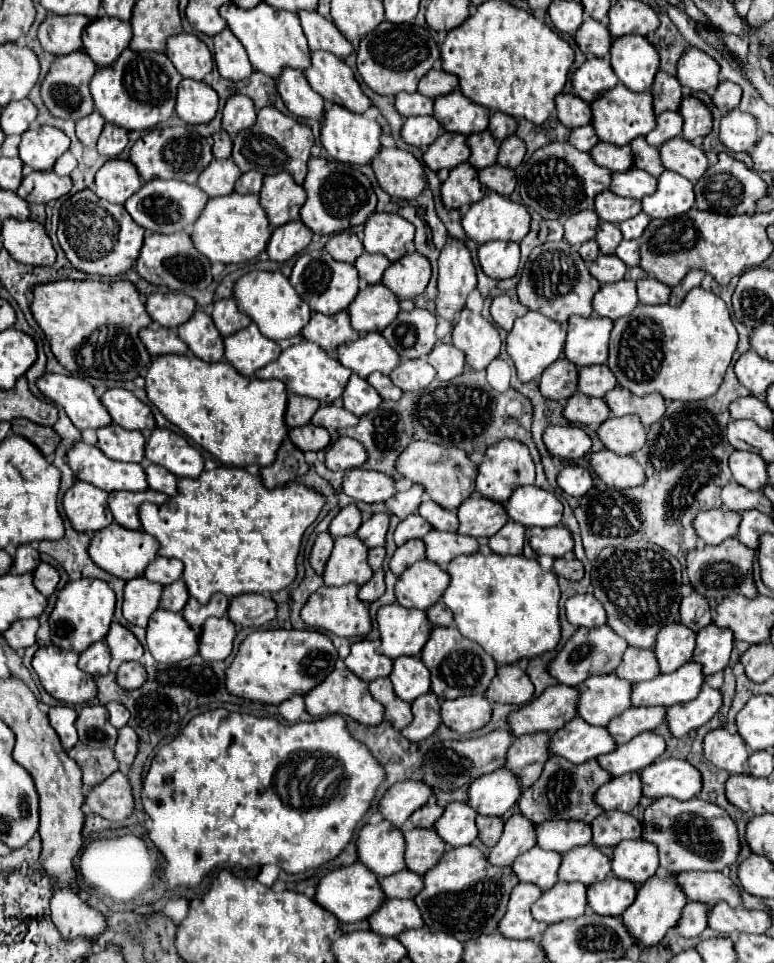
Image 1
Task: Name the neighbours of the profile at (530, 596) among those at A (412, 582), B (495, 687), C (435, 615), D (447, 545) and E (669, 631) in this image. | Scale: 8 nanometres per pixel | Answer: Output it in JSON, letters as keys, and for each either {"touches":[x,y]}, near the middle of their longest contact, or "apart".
{"A":{"touches":[448,583]},"B":{"touches":[507,664]},"C":{"touches":[450,611]},"D":{"touches":[461,555]},"E":"apart"}

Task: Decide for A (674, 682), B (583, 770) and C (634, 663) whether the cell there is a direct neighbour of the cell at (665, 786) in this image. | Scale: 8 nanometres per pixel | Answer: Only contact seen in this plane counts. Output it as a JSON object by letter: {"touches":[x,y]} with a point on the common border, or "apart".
{"A":"apart","B":"apart","C":"apart"}

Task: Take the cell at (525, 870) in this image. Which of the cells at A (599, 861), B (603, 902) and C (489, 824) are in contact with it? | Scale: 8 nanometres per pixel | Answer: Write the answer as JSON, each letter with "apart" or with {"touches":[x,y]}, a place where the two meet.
{"A":{"touches":[559,867]},"B":"apart","C":"apart"}

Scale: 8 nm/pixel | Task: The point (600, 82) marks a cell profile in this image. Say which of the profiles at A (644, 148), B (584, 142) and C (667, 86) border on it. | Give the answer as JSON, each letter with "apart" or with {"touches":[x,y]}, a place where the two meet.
{"A":"apart","B":"apart","C":"apart"}

